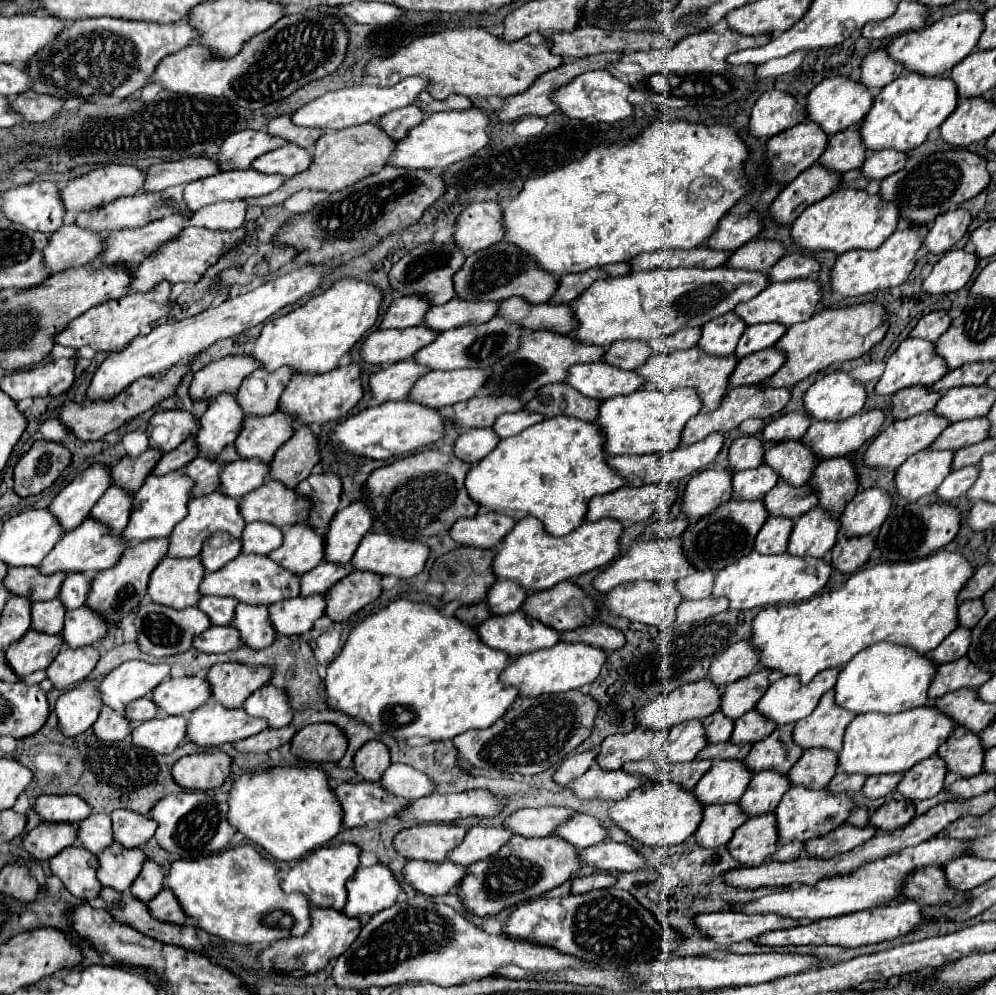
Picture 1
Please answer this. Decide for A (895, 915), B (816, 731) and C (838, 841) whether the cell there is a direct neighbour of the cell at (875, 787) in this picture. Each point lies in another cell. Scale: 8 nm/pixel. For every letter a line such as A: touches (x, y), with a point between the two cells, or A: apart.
A: apart
B: apart
C: apart

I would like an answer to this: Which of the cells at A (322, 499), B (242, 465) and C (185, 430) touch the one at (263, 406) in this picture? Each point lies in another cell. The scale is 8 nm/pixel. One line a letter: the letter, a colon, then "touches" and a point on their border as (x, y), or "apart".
A: apart
B: apart
C: apart

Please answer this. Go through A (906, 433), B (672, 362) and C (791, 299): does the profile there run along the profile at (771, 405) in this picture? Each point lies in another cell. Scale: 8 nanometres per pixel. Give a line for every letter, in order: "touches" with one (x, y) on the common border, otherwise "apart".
A: apart
B: touches (719, 404)
C: apart

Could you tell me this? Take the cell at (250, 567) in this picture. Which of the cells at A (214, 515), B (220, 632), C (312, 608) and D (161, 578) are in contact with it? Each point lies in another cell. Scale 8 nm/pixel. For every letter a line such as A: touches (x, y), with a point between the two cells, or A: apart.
A: apart
B: apart
C: touches (284, 599)
D: touches (200, 583)

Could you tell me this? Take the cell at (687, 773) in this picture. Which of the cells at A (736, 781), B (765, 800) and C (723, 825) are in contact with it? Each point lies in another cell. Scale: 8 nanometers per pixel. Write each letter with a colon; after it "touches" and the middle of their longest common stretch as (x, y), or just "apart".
A: touches (702, 775)
B: apart
C: apart

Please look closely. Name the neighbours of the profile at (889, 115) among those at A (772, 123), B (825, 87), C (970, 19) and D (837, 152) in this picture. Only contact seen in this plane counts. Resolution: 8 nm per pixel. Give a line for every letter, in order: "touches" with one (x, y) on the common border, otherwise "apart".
A: apart
B: touches (871, 106)
C: touches (928, 75)
D: touches (862, 139)

